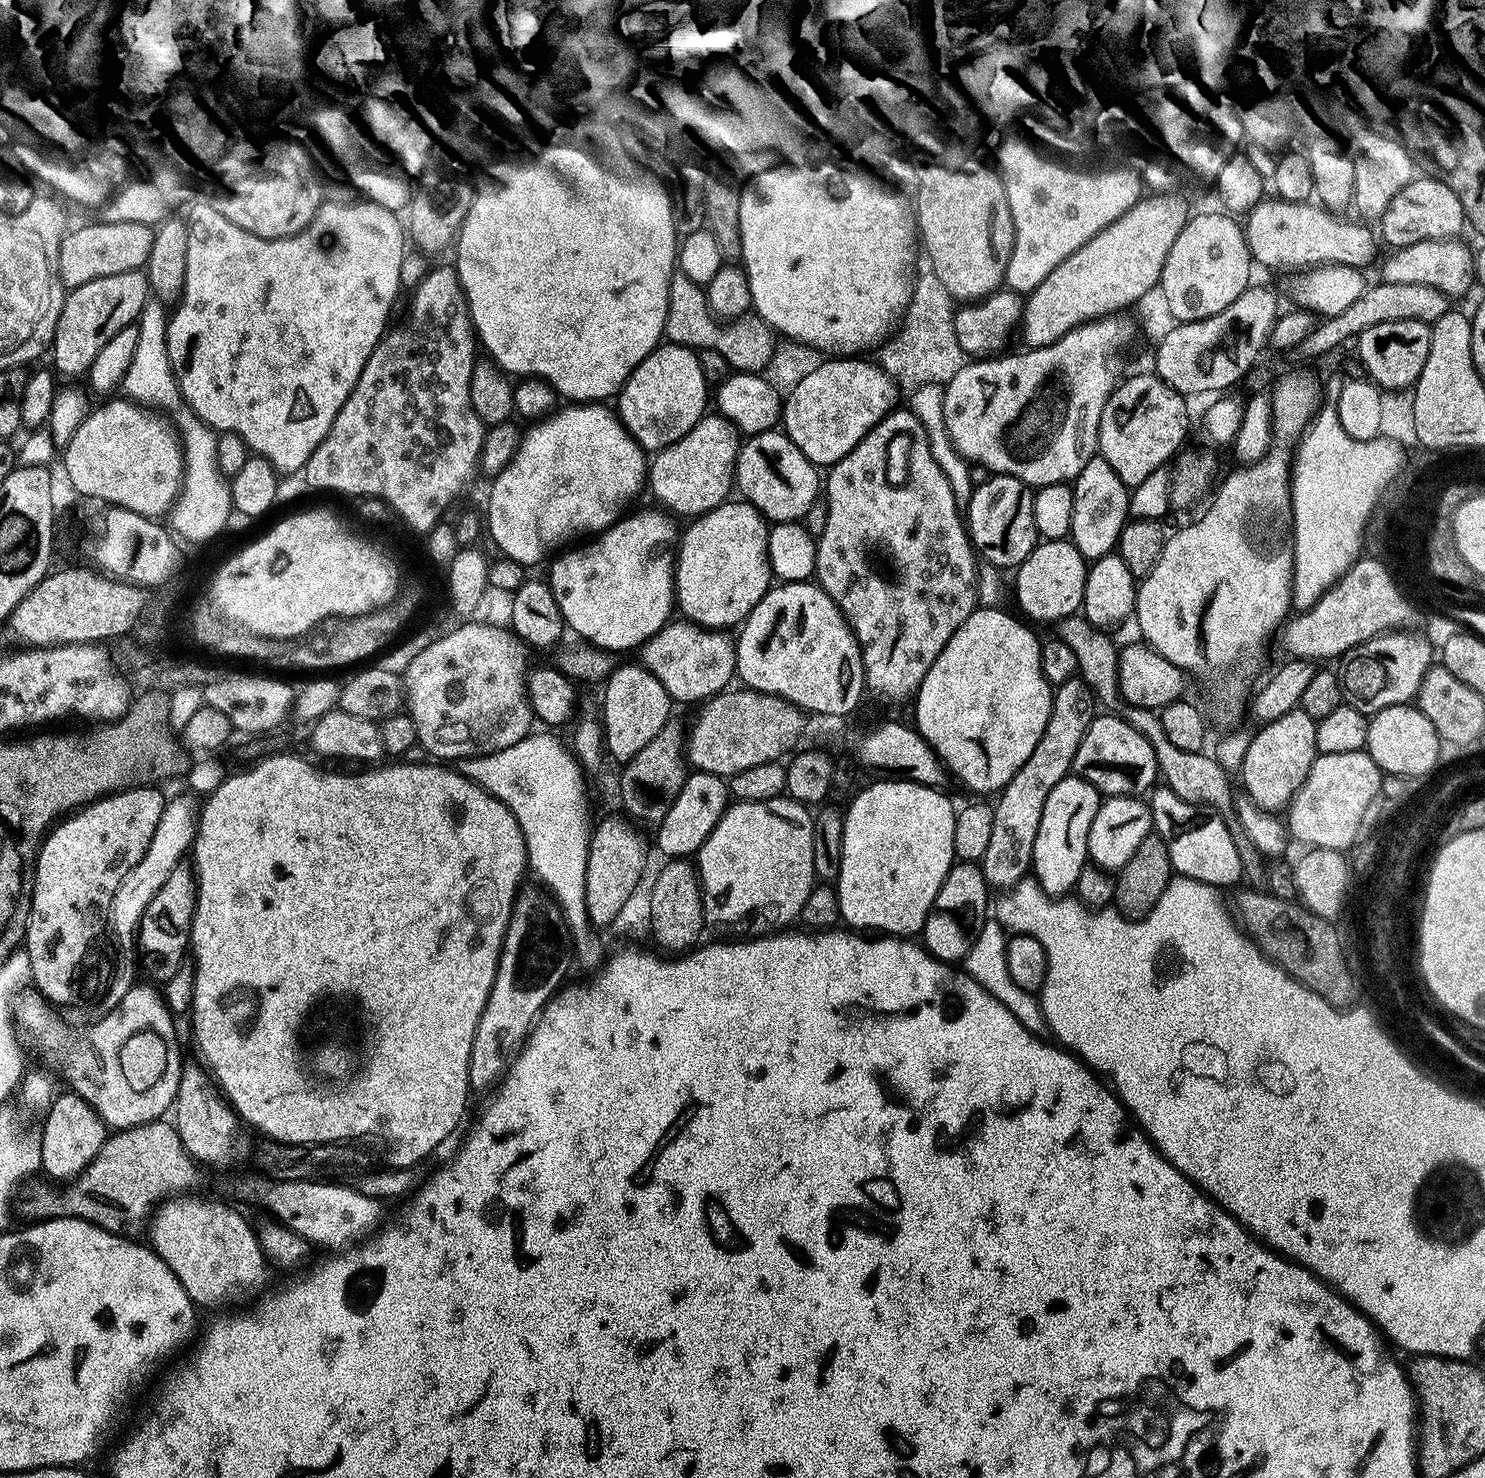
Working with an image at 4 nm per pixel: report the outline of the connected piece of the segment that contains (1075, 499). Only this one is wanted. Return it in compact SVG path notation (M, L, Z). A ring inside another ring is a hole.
M1097 454L1071 481L1072 489L1072 530L1070 539L1073 548L1084 555L1085 561L1091 562L1109 555L1115 549L1121 530L1124 529L1128 514L1129 489L1120 481L1118 474Z

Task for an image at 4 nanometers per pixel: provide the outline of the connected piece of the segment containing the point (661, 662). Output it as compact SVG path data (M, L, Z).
M676 618L642 645L638 660L662 684L673 701L695 705L725 691L731 685L728 683L734 680L734 644L724 636L727 635L723 631L701 628L699 624Z

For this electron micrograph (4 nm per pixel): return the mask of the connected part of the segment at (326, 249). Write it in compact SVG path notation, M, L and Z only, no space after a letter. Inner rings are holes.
M210 202L194 205L193 208L189 210L188 216L186 215L188 237L186 238L184 285L181 288L179 299L176 300L174 307L171 309L173 312L170 312L170 315L167 317L166 331L164 333L165 346L168 347L168 361L172 367L172 375L176 378L176 386L180 390L183 403L192 409L192 412L203 422L203 424L208 425L209 428L215 430L217 433L229 432L230 434L238 434L238 438L242 438L242 442L248 448L249 453L258 455L262 457L263 460L268 461L268 463L276 469L277 473L280 474L284 474L284 472L299 473L301 469L303 469L304 464L308 461L310 454L314 452L316 447L322 442L322 438L328 433L330 426L334 422L334 418L338 414L338 410L344 405L350 390L355 386L358 378L362 374L362 366L366 366L370 354L376 348L376 343L378 343L380 337L384 335L386 331L384 318L387 316L388 310L391 308L392 302L396 298L396 291L400 292L402 288L399 282L398 270L400 257L406 252L406 244L402 239L401 221L397 219L389 209L371 202L360 202L364 204L340 204L344 202L332 203L336 204L321 203L319 207L311 213L308 225L306 225L301 232L294 234L293 236L287 236L286 238L278 238L277 240L258 238L254 234L250 234L246 230L234 226L234 222L222 218L222 214L218 214L218 210L214 210L214 206Z

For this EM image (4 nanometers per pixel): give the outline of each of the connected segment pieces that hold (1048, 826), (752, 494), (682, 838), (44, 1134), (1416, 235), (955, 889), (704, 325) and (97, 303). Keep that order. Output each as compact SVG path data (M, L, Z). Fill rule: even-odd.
M1070 774L1050 790L1046 806L1042 806L1042 820L1038 822L1038 834L1034 834L1031 875L1040 889L1053 898L1064 898L1075 889L1078 874L1089 863L1088 835L1090 822L1098 814L1102 794L1090 782Z
M773 430L749 436L736 456L734 488L761 516L772 522L799 521L817 503L822 492L822 476L817 465L810 463L791 444L783 431Z
M693 771L685 775L676 796L658 821L654 847L664 858L692 858L700 851L702 842L710 836L722 814L728 809L730 793L725 777L709 772Z
M71 1090L57 1095L43 1113L44 1129L38 1132L41 1142L41 1169L52 1182L76 1179L93 1160L106 1139L106 1125L89 1104Z
M1427 174L1414 178L1405 188L1394 194L1384 213L1378 217L1378 224L1379 239L1383 243L1385 240L1389 244L1388 248L1392 250L1423 240L1456 238L1461 235L1459 232L1466 228L1462 202L1458 202L1454 192L1441 180L1433 180Z
M953 863L952 869L948 871L942 886L938 890L936 900L932 903L932 910L924 923L922 944L923 947L928 949L930 955L945 962L957 962L956 960L960 962L965 959L971 947L974 946L979 932L982 931L985 921L989 919L990 900L988 904L988 895L990 895L988 883L985 882L983 872L980 871L976 864Z
M673 274L668 278L662 336L667 343L678 344L682 348L717 352L724 359L725 365L737 372L760 374L774 360L772 356L773 329L752 314L727 322L717 322L708 311L701 285L691 284L685 276L679 274Z
M141 269L96 278L71 289L64 297L62 313L52 339L50 357L54 360L53 369L64 376L83 377L106 342L118 330L131 327L139 319L149 296L146 274Z

